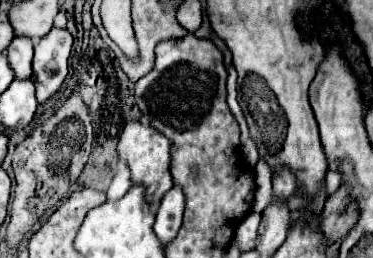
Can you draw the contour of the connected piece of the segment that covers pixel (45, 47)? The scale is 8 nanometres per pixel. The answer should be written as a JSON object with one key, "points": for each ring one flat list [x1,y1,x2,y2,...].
{"points":[[52,28,36,44,32,80,36,84,36,98,40,104,44,104,68,76,68,58,72,54,72,42,74,38,68,30]]}

